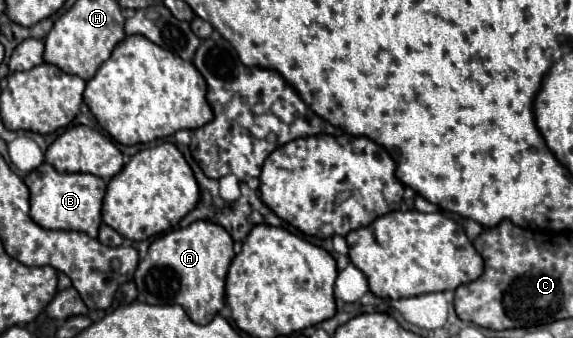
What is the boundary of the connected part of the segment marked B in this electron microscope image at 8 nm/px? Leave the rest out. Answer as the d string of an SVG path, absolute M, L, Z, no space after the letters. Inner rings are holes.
M44 163L26 177L30 189L30 217L44 229L54 231L78 231L90 237L98 237L102 223L102 199L106 195L104 179L88 173L58 173L52 165Z

